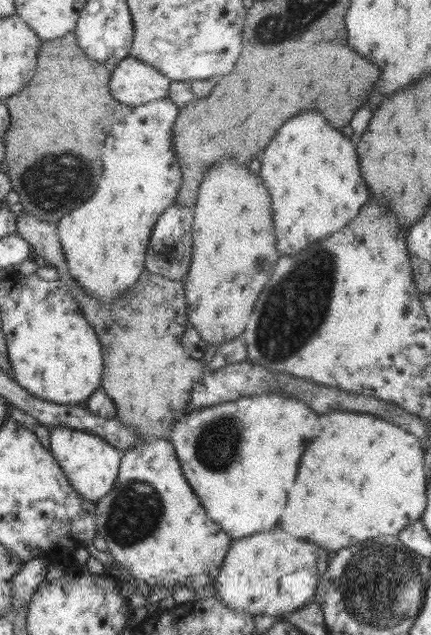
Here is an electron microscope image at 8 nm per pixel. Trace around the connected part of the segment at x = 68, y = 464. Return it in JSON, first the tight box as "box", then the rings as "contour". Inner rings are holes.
{"box":[48,426,122,502],"contour":[[[48,426],[49,450],[59,463],[67,480],[84,499],[98,502],[114,487],[121,462],[122,451],[91,432],[69,427]]]}

